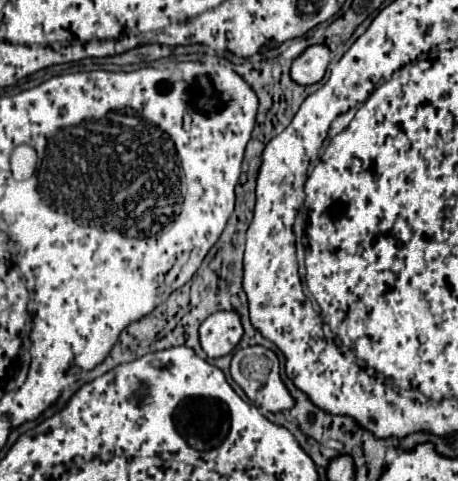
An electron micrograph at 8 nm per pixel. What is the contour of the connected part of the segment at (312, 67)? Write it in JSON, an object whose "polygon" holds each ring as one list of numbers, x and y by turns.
{"polygon":[[312,45,298,59,294,59,290,67,290,77,298,85,314,85,324,77,328,63,330,49,326,45]]}

